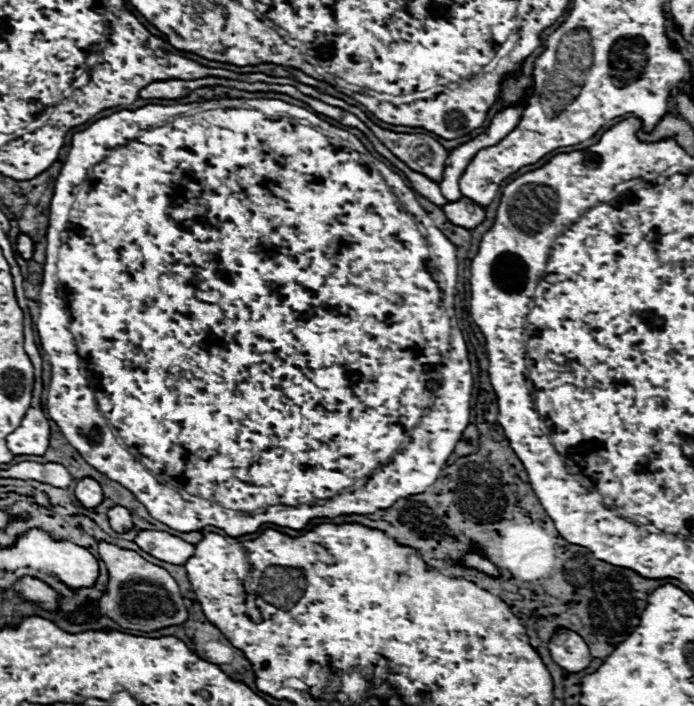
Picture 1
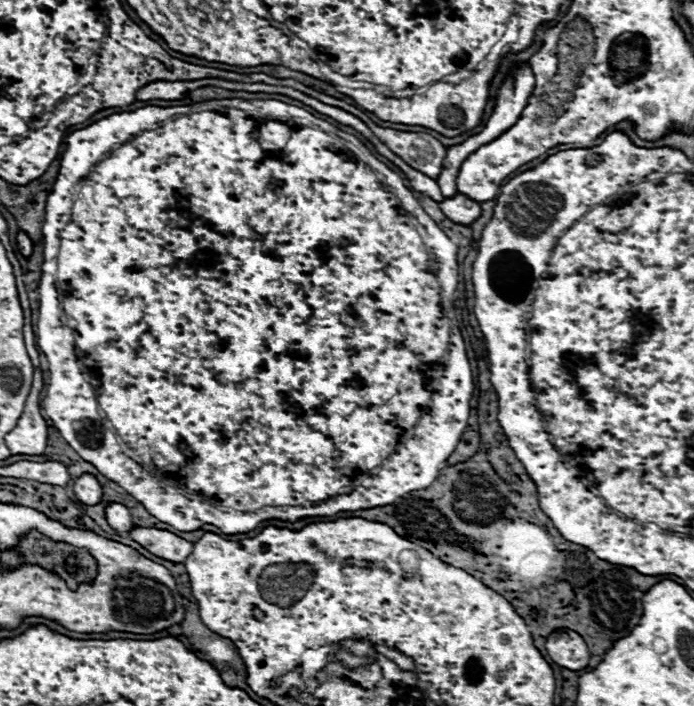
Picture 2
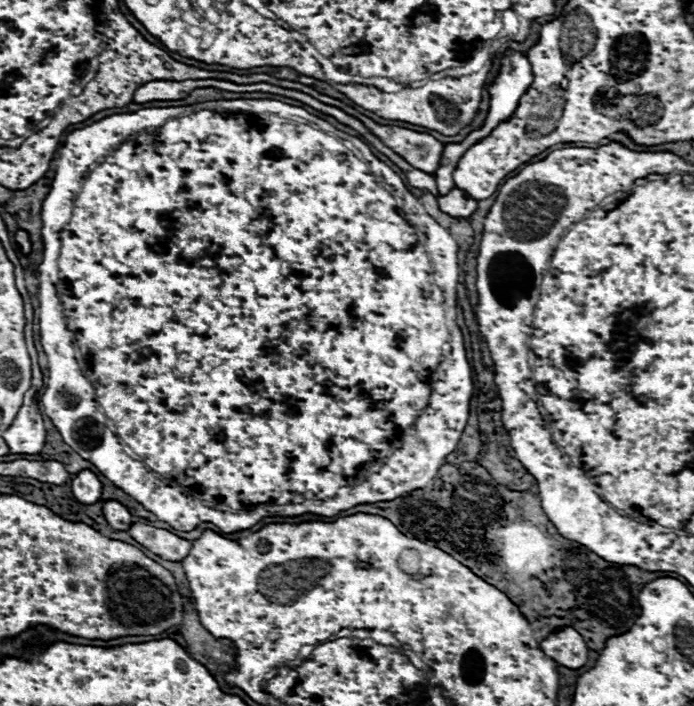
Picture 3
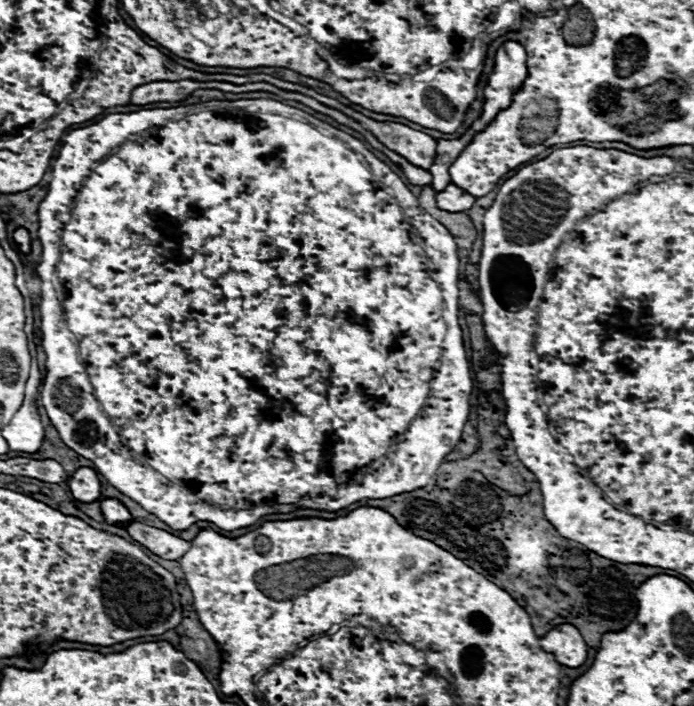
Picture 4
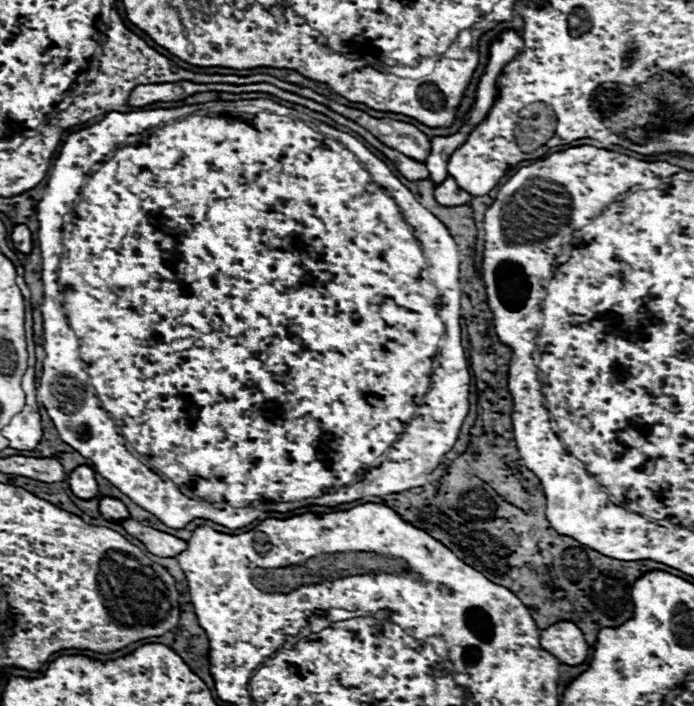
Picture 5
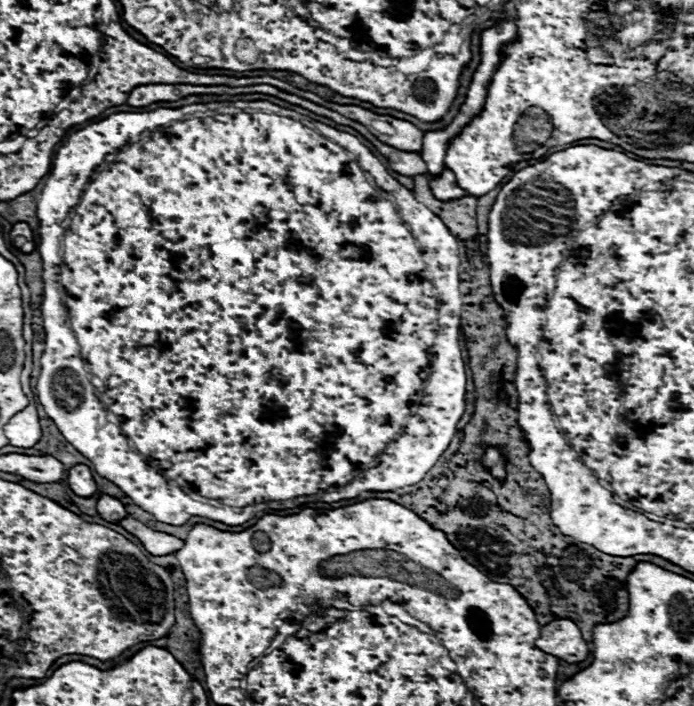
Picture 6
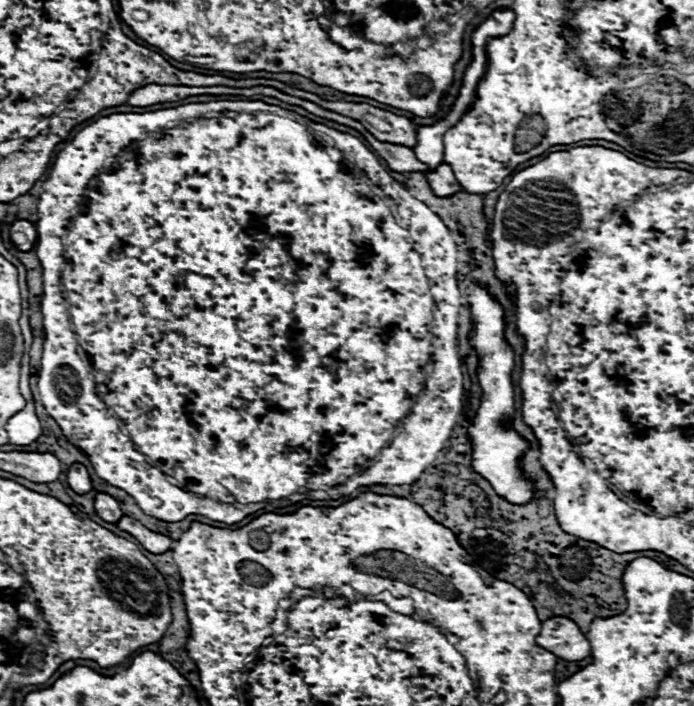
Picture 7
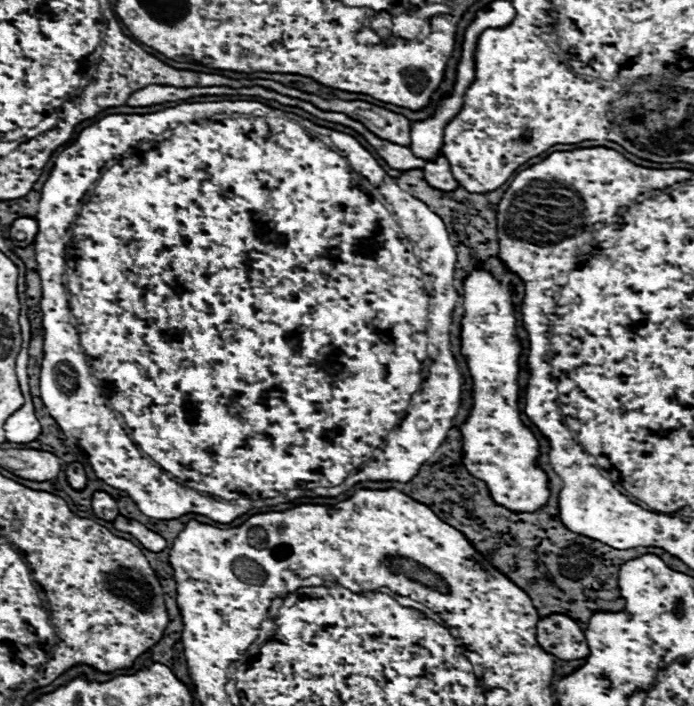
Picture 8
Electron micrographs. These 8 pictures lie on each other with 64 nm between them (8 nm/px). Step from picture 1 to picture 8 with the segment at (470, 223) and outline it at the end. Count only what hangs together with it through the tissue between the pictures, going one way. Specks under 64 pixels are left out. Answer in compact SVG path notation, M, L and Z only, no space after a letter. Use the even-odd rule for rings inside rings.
M438 156L434 162L426 162L426 166L422 170L424 170L426 182L430 182L430 186L434 186L436 190L450 192L450 190L458 188L458 182L454 180L450 164L444 156Z

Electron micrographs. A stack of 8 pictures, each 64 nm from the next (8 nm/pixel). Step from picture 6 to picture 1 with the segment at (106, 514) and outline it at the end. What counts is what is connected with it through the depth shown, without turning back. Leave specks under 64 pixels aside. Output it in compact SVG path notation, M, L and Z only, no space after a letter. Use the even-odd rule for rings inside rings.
M114 506L108 510L108 520L110 520L110 526L116 530L116 532L128 532L134 528L132 524L132 514L128 508L122 508L122 506Z

